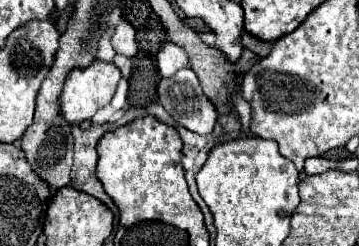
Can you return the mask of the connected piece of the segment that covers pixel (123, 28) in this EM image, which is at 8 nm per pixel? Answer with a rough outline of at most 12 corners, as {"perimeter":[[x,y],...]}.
{"perimeter":[[125,19],[113,35],[113,49],[119,55],[135,57],[137,43],[131,23]]}

